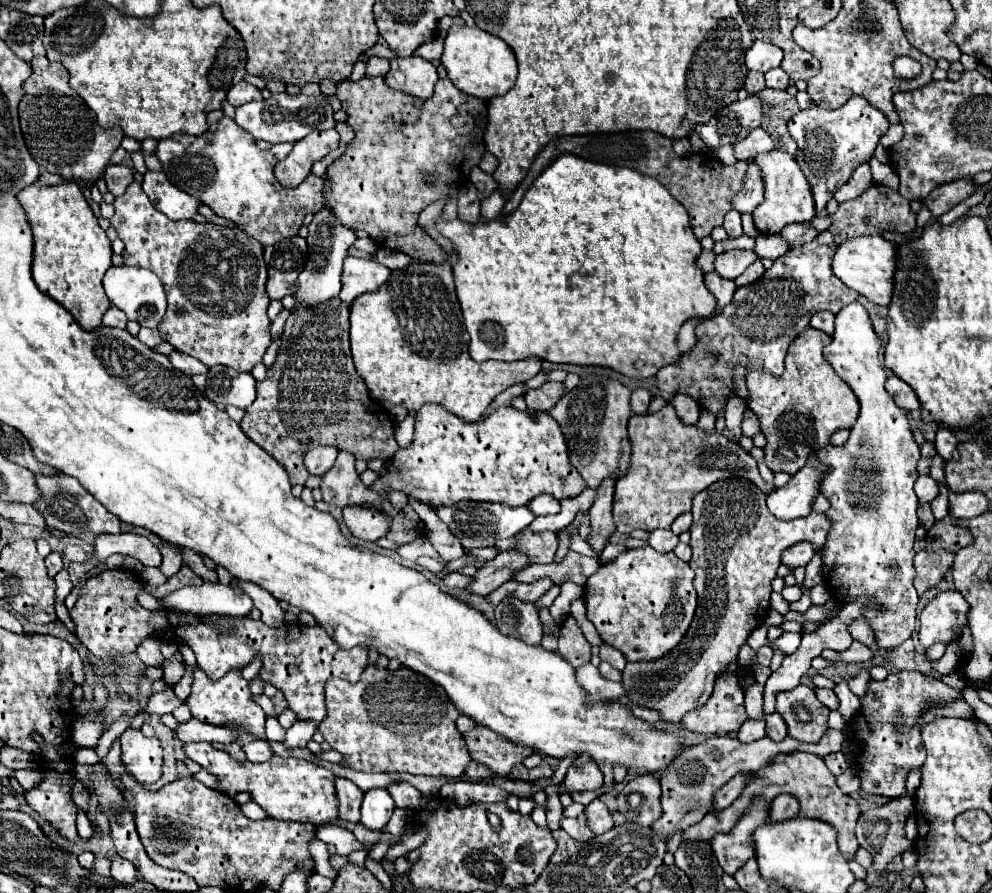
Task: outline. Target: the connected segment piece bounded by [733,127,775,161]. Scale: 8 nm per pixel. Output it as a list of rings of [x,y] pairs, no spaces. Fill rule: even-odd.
[[[761,127],[753,129],[743,141],[737,141],[733,147],[735,147],[735,157],[745,159],[745,161],[751,161],[755,155],[775,149],[773,139]]]

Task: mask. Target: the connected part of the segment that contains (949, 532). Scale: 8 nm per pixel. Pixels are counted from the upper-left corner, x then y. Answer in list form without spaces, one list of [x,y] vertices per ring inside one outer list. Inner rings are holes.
[[[947,515],[927,531],[927,547],[915,555],[915,589],[919,593],[935,587],[945,571],[953,565],[953,557],[959,549],[973,543],[971,531],[961,527],[953,515]]]

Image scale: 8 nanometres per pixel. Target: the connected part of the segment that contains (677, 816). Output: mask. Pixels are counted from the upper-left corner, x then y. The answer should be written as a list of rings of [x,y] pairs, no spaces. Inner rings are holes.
[[[827,729],[825,737],[821,737],[819,743],[803,743],[793,737],[785,737],[779,743],[769,737],[757,739],[753,743],[741,743],[731,737],[711,737],[699,745],[691,745],[691,749],[685,749],[661,775],[663,815],[661,819],[657,819],[657,823],[651,825],[651,829],[653,833],[657,833],[657,837],[669,841],[675,831],[685,831],[687,827],[699,823],[709,813],[711,809],[709,801],[713,801],[715,791],[721,789],[737,773],[745,773],[745,771],[755,773],[771,765],[777,755],[789,755],[795,751],[805,751],[817,757],[827,757],[829,753],[841,751],[841,745],[843,745],[843,733],[837,729]],[[695,803],[699,803],[697,809],[695,809]]]

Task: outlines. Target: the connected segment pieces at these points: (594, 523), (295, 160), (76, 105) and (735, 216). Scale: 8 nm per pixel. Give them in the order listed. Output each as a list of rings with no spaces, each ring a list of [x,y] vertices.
[[[607,477],[597,489],[595,489],[595,501],[589,509],[591,517],[591,529],[593,539],[589,541],[591,547],[601,551],[607,543],[607,537],[615,531],[611,507],[613,507],[613,491],[615,491],[615,477]]]
[[[335,129],[309,133],[293,145],[293,151],[275,165],[275,177],[283,187],[297,187],[311,171],[311,165],[323,159],[339,143],[339,133]]]
[[[33,57],[31,69],[31,77],[23,83],[25,97],[19,103],[21,131],[29,153],[43,171],[61,175],[63,179],[97,181],[121,145],[121,127],[99,127],[95,113],[69,87],[69,73],[61,63],[51,63],[47,57]]]
[[[729,211],[729,213],[725,215],[723,227],[725,227],[725,231],[729,233],[729,237],[739,237],[739,235],[743,235],[743,231],[741,231],[741,215],[739,215],[737,211]]]

